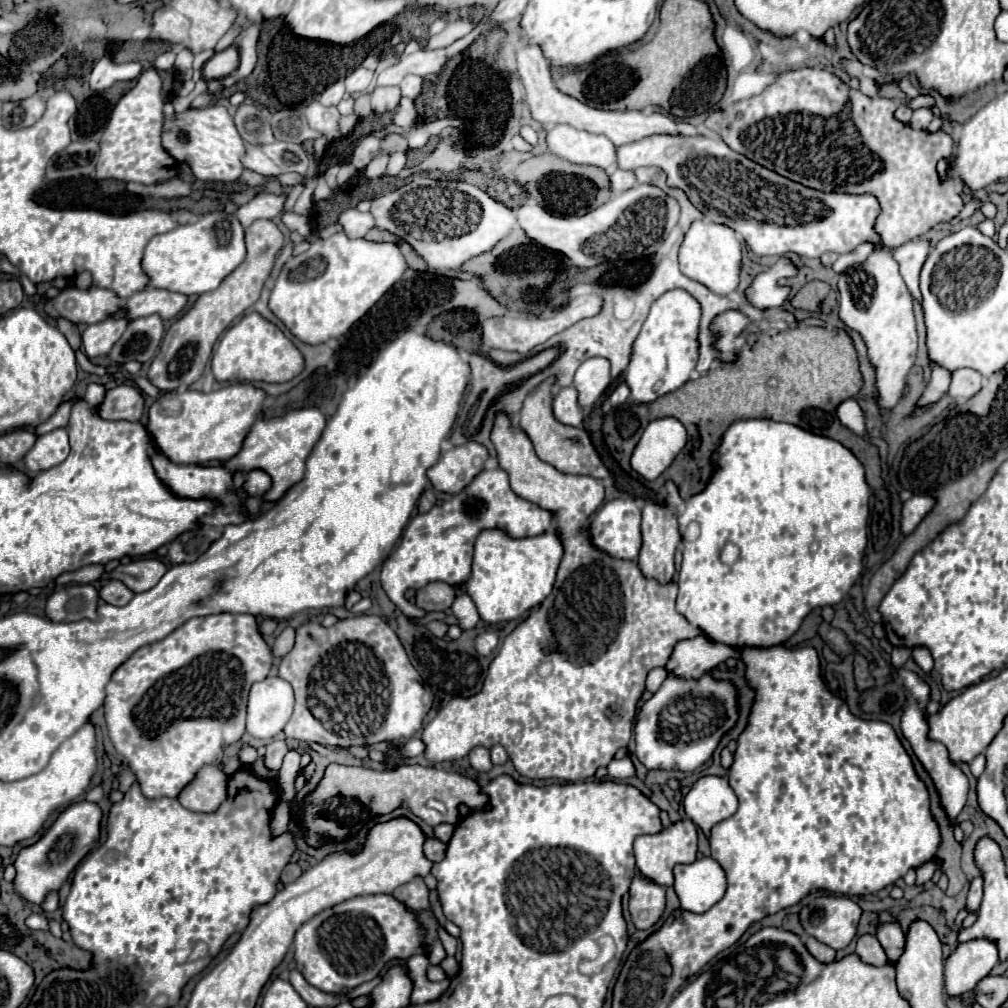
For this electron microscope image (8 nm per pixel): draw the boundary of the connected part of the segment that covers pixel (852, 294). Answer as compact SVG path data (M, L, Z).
M890 249L874 251L864 263L854 265L852 269L844 271L838 281L838 293L840 293L840 319L846 323L846 327L858 331L868 347L868 361L876 371L876 383L874 383L876 401L882 409L894 409L902 397L906 375L916 359L918 335L916 335L916 323L914 323L914 313L912 313L912 295L898 273L898 263L892 259Z

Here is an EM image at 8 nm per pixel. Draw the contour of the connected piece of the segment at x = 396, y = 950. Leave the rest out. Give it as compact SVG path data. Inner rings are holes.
M366 895L366 897L354 897L344 903L338 903L330 909L324 909L322 913L314 915L310 921L306 921L294 935L294 961L296 969L304 975L304 979L324 991L324 993L350 993L364 981L372 981L382 973L386 963L400 959L406 961L412 955L426 953L424 947L426 929L420 925L416 913L412 913L402 901L398 901L394 895Z

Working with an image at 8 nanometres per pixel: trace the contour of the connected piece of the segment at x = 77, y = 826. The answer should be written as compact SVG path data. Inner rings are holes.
M78 801L78 803L72 803L68 809L64 809L34 845L22 847L20 853L16 855L16 861L14 861L16 877L12 881L14 891L22 899L36 905L42 905L50 893L60 891L60 887L68 881L76 865L98 843L100 819L102 819L100 807L90 801Z

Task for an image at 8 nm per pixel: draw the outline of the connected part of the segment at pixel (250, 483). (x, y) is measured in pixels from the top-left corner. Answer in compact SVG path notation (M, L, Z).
M250 471L248 481L246 481L246 491L250 495L264 495L270 489L270 477L264 471Z

